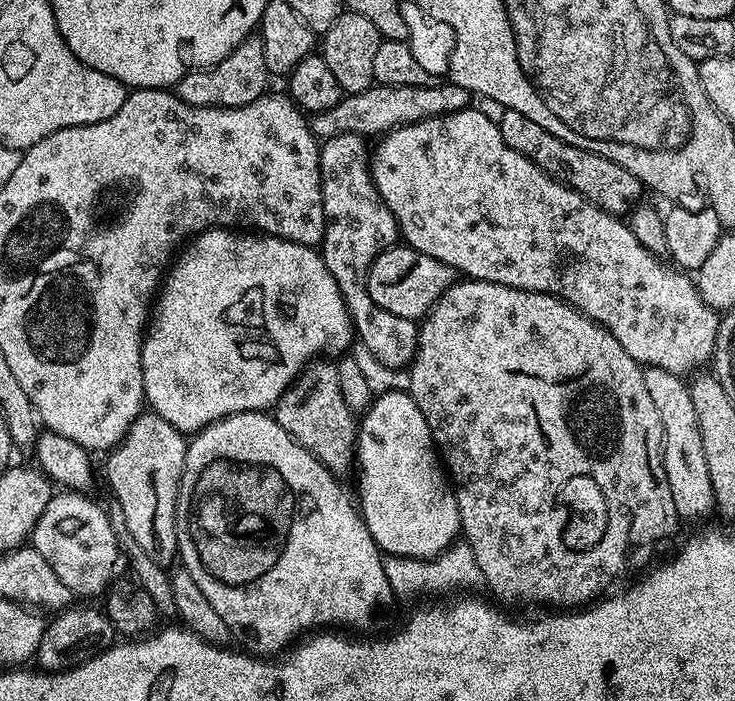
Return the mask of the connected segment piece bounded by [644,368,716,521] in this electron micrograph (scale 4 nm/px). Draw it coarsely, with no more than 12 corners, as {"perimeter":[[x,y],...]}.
{"perimeter":[[644,368],[662,418],[664,469],[685,521],[716,495],[689,385]]}

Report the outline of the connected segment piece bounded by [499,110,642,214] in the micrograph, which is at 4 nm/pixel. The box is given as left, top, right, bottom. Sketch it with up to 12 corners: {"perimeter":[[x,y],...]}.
{"perimeter":[[507,110],[506,146],[603,212],[627,214],[641,182]]}

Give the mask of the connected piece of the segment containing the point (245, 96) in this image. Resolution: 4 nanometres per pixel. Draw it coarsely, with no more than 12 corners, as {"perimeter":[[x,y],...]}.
{"perimeter":[[259,35],[176,85],[190,106],[237,108],[269,91]]}

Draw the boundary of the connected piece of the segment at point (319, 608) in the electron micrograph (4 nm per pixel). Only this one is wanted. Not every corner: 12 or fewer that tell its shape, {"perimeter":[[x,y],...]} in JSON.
{"perimeter":[[275,415],[188,440],[178,560],[261,658],[394,603]]}

